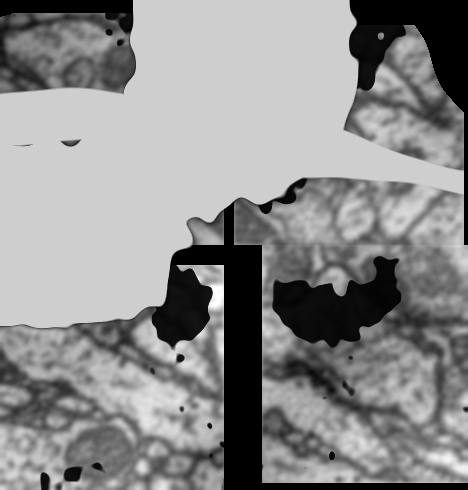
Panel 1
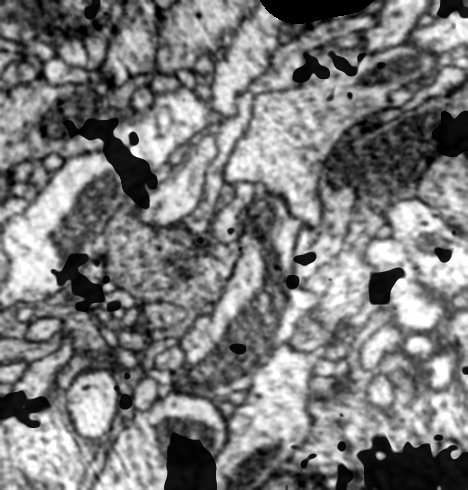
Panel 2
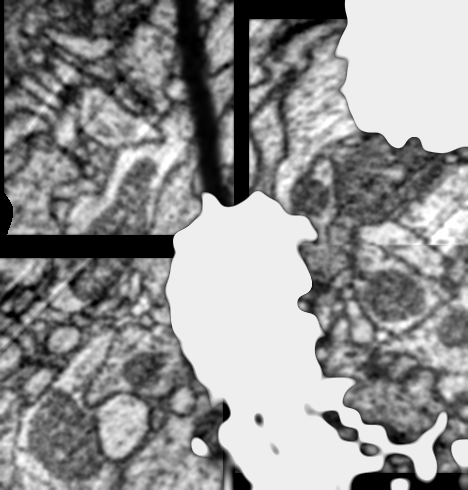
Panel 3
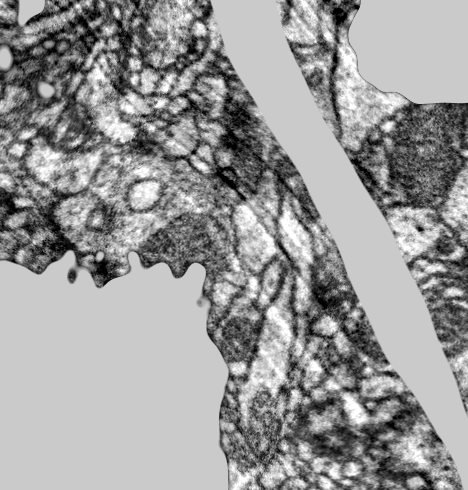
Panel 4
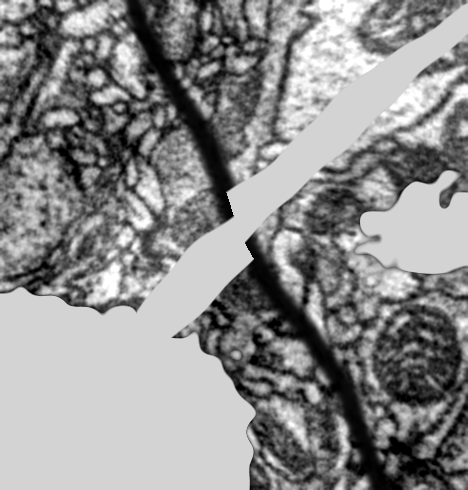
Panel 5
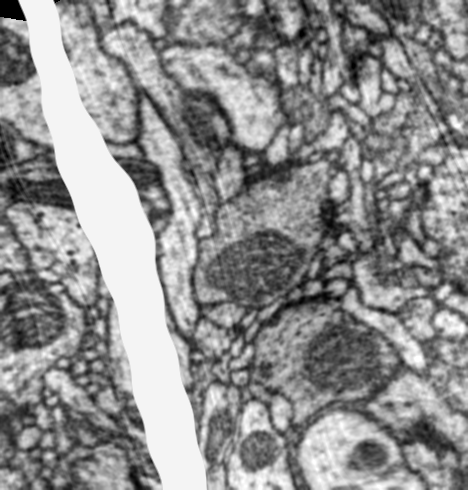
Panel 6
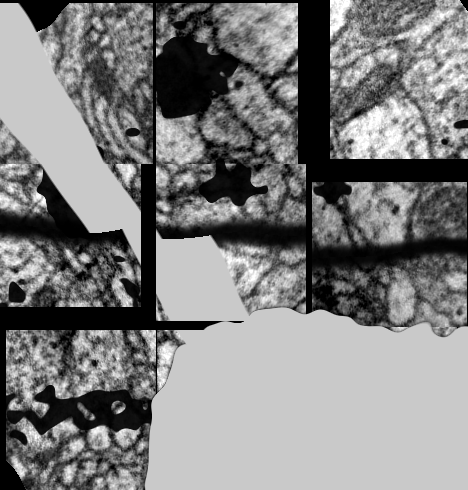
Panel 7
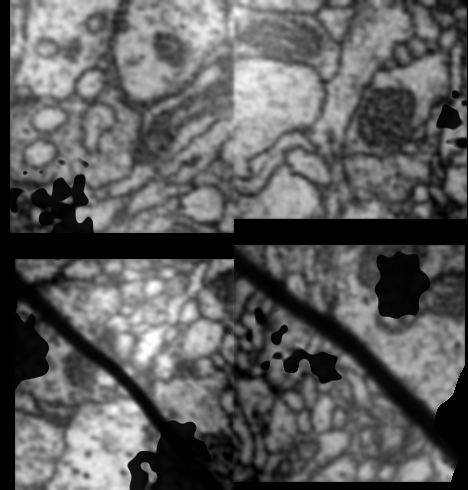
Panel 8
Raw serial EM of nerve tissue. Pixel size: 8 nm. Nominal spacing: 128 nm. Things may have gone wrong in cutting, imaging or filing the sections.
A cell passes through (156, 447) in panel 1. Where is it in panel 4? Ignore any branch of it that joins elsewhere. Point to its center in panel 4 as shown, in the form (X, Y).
(129, 103)

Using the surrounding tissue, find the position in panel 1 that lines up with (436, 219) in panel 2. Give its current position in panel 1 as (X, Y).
(412, 206)

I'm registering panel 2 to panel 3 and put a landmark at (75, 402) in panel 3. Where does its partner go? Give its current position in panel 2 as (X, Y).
(62, 384)

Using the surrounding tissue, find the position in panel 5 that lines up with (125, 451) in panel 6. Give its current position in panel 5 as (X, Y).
(360, 486)

